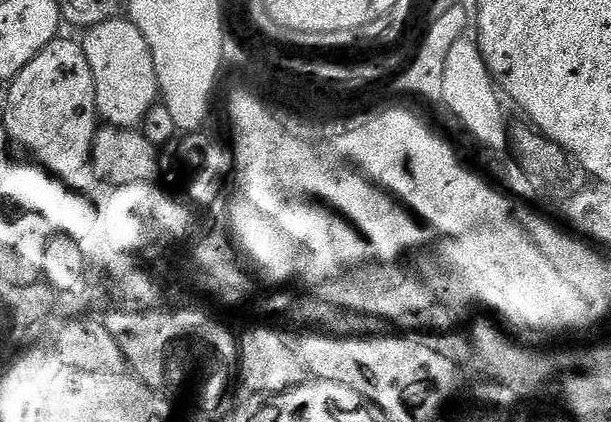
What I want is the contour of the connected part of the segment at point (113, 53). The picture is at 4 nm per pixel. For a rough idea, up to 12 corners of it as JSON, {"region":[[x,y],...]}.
{"region":[[128,17],[87,28],[99,118],[139,128],[154,57]]}

